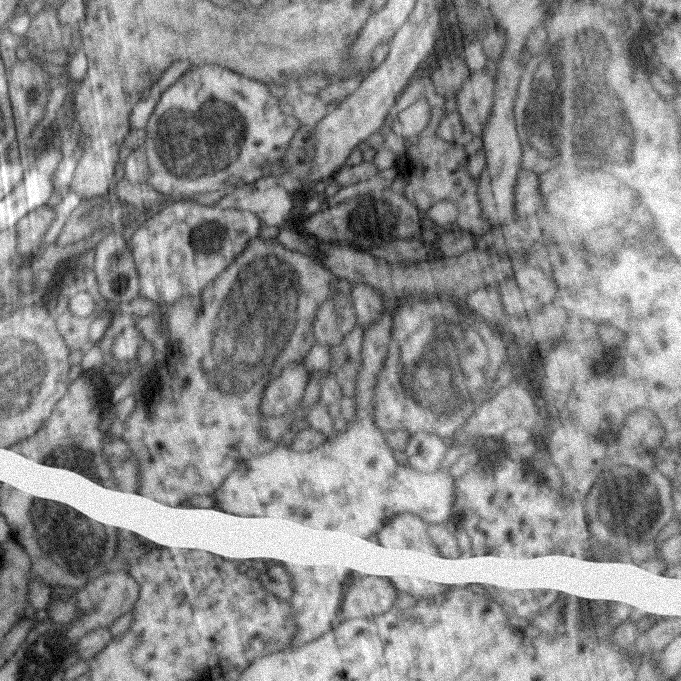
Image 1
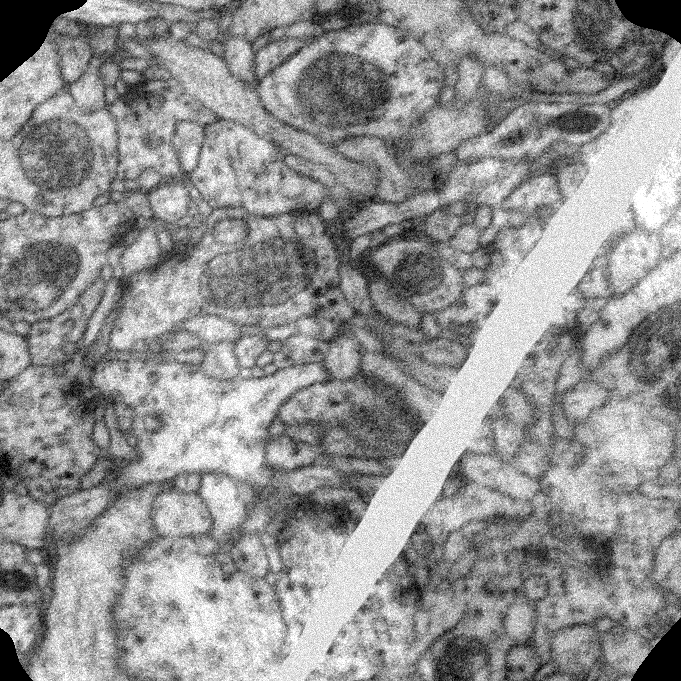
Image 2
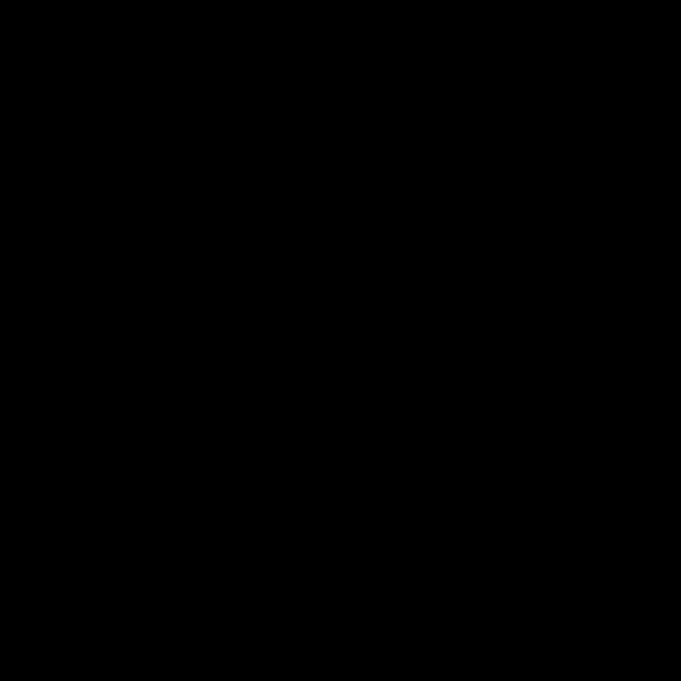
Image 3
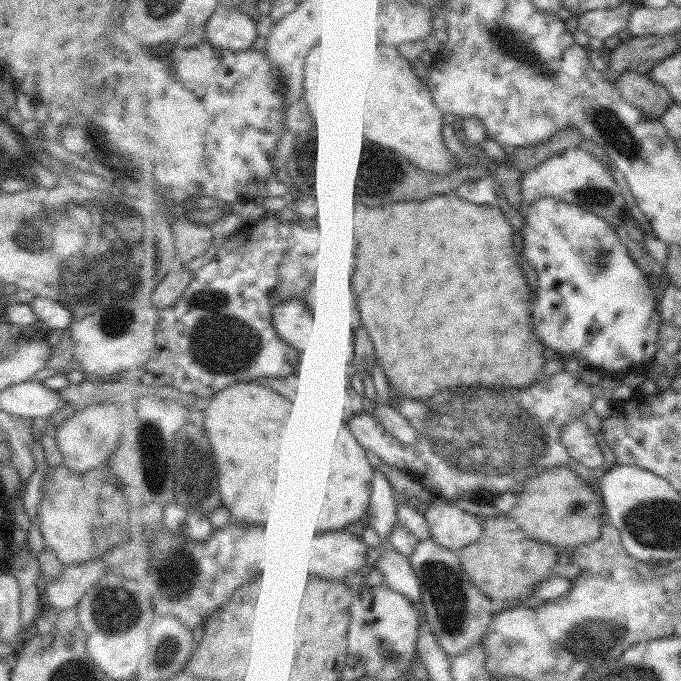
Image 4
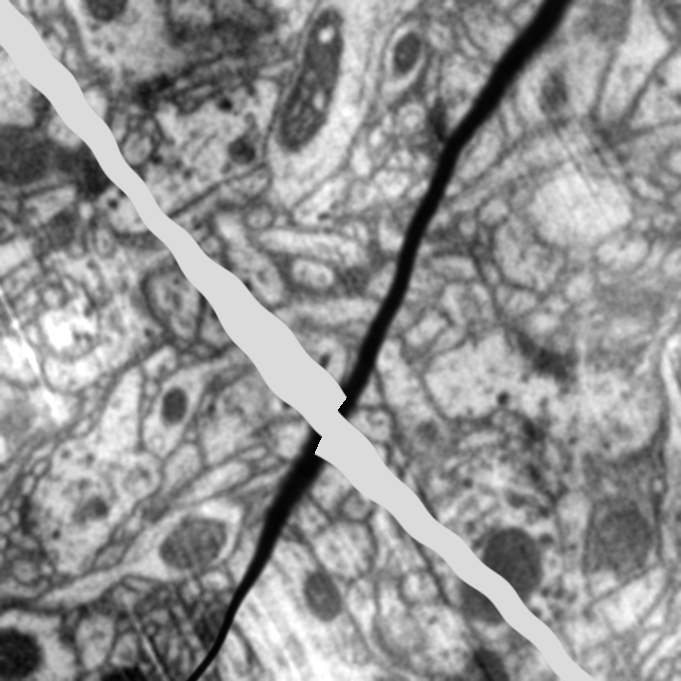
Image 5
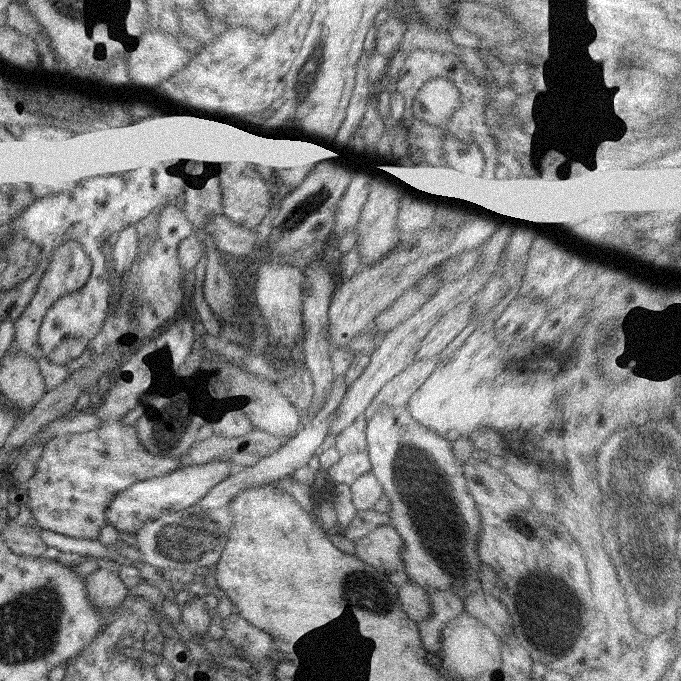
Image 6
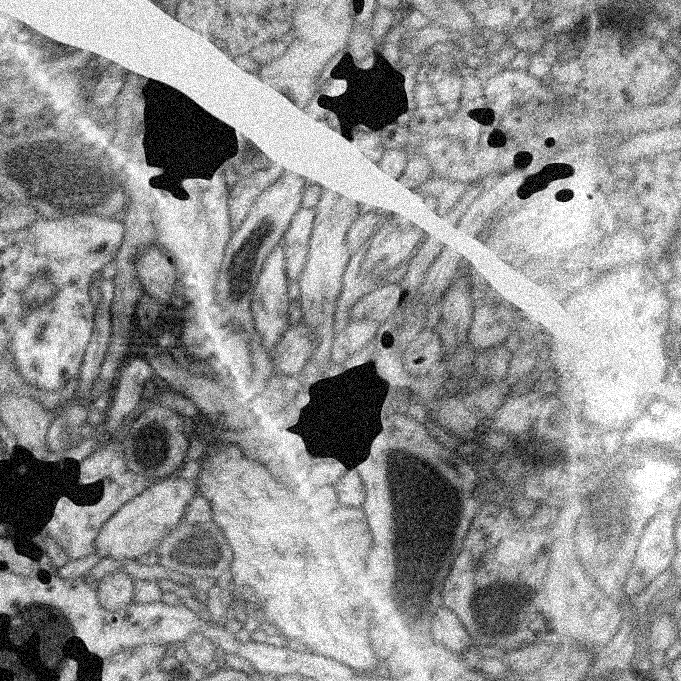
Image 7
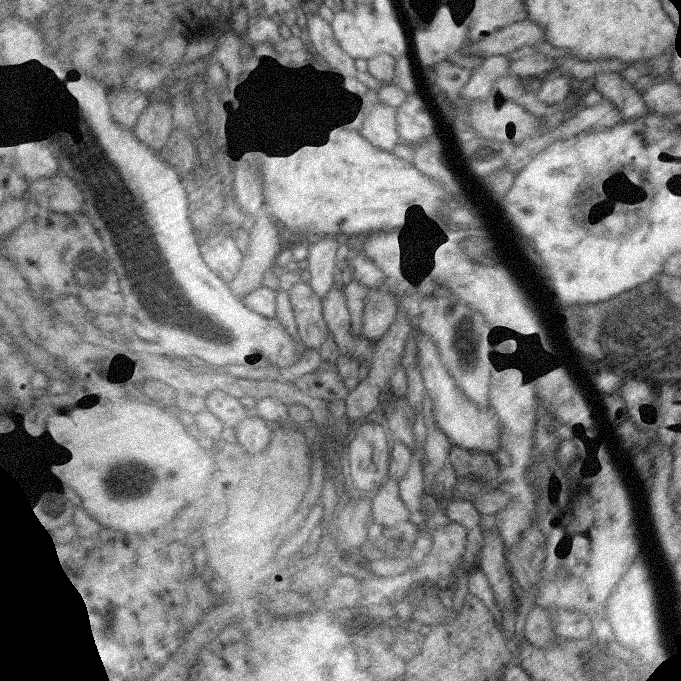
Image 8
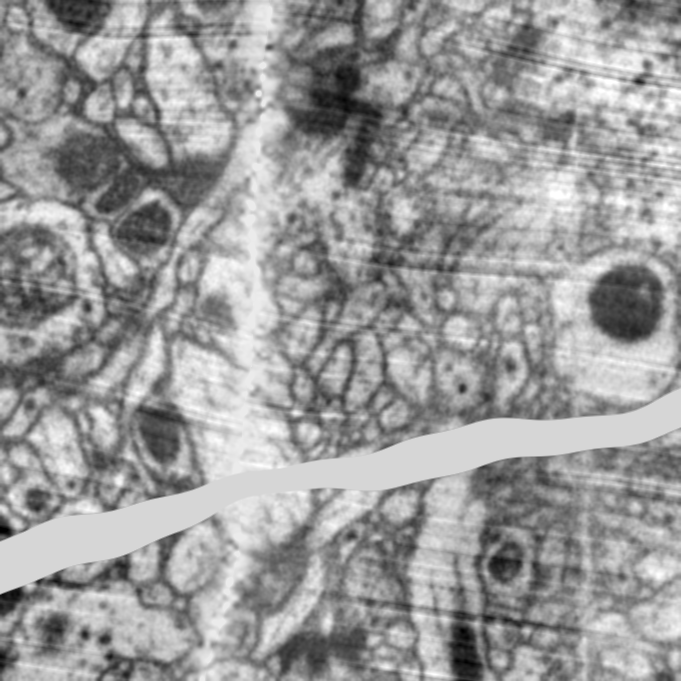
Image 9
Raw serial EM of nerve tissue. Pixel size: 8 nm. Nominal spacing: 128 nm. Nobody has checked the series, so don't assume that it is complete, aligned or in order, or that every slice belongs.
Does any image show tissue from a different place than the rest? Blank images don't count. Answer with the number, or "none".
4

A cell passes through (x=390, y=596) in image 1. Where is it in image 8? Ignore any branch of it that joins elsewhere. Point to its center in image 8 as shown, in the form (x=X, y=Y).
(x=221, y=257)

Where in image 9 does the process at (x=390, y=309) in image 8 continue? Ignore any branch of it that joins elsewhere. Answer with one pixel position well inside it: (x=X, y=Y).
(x=300, y=338)

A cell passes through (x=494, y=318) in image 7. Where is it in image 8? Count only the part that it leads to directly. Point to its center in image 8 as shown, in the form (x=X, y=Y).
(x=251, y=431)

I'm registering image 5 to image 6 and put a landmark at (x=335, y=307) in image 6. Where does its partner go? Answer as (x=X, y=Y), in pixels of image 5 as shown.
(x=357, y=300)

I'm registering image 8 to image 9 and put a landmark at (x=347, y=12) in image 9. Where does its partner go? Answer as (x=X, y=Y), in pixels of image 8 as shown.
(x=521, y=569)

